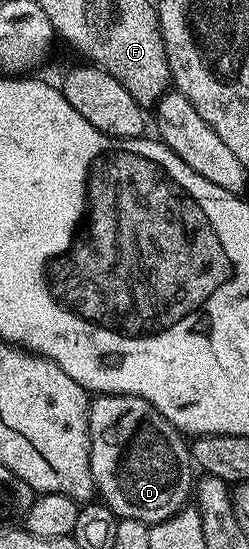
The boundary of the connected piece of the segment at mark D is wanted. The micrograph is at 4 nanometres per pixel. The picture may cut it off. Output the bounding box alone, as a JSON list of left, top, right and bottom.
[89,394,195,526]

